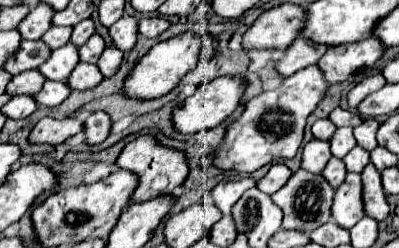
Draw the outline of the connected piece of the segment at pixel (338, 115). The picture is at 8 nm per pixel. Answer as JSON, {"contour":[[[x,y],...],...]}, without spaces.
{"contour":[[[338,107],[338,109],[334,109],[334,111],[330,113],[330,121],[332,121],[336,127],[346,127],[346,125],[358,127],[358,125],[362,123],[362,117],[360,117],[358,113],[354,113],[354,111],[346,111],[346,109]]]}

